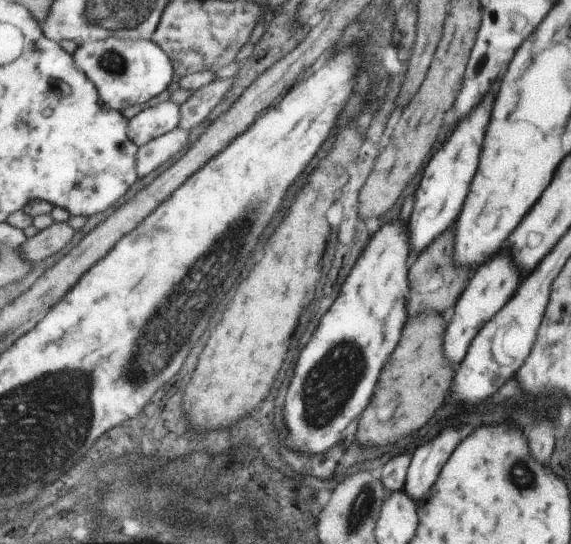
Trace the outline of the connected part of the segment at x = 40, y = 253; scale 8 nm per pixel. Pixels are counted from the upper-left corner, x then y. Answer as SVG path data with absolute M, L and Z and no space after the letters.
M54 222L52 227L31 237L19 250L27 262L42 263L72 243L76 234L77 230L68 223Z

